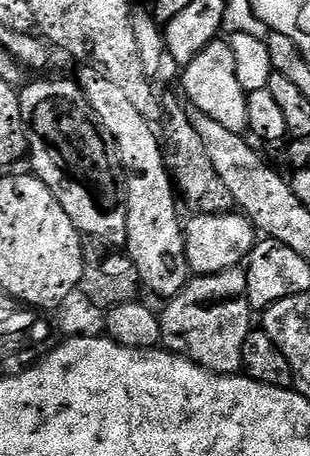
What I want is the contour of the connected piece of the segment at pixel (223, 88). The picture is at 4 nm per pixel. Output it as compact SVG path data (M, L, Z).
M216 39L182 70L183 89L194 108L215 119L230 131L242 134L247 129L247 93L237 79L237 61L230 40Z

